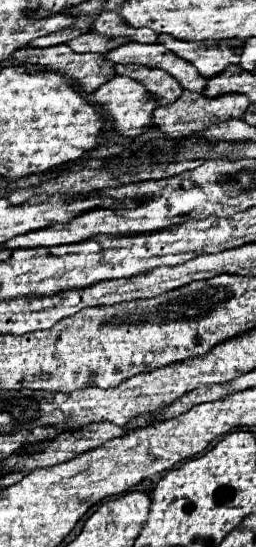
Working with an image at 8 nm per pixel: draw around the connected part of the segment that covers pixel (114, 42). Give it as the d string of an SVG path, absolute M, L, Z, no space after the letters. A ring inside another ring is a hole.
M85 33L75 37L73 41L67 43L75 53L109 53L117 47L123 45L121 39L113 39L107 35L95 35L95 33Z

